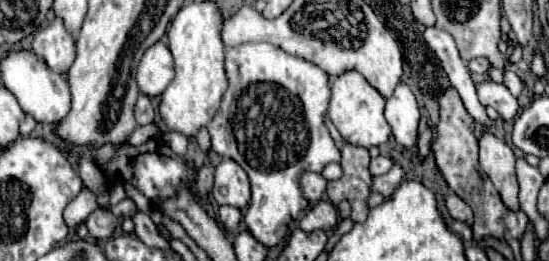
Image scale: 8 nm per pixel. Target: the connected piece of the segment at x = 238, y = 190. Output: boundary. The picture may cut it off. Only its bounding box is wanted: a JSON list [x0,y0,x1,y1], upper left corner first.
[212,159,250,209]

